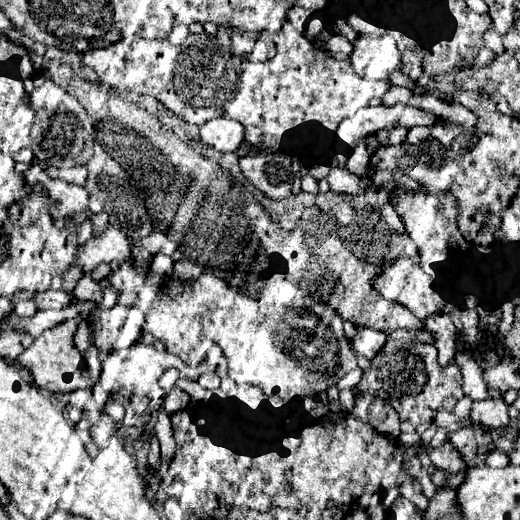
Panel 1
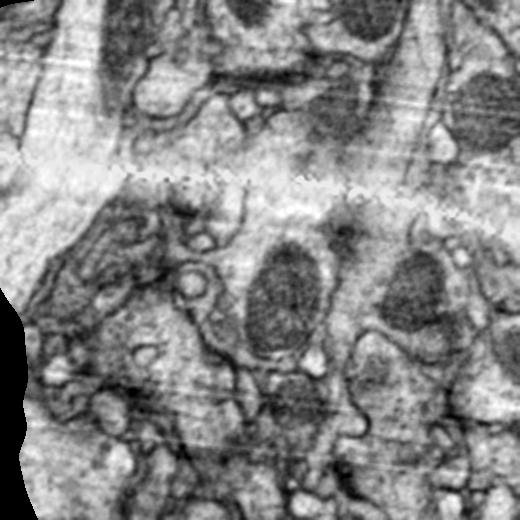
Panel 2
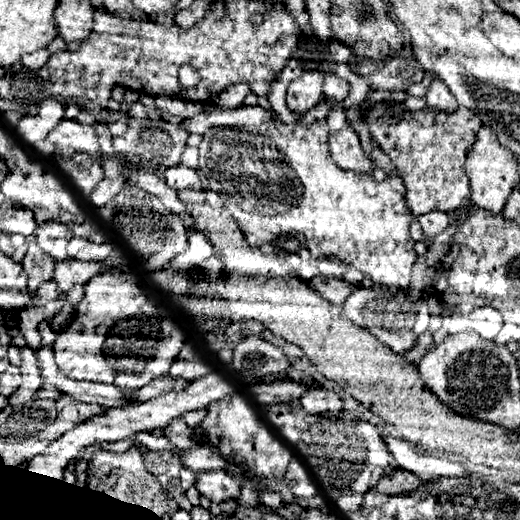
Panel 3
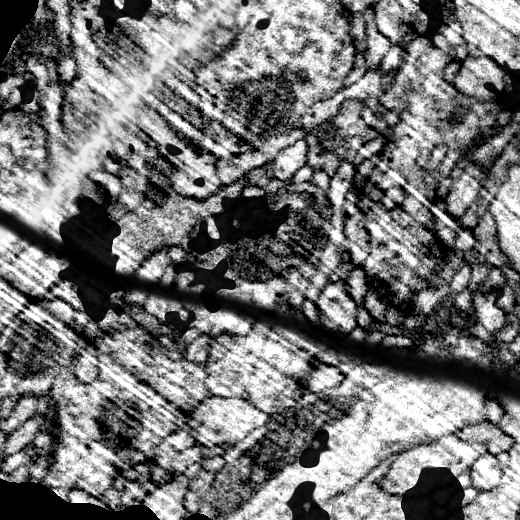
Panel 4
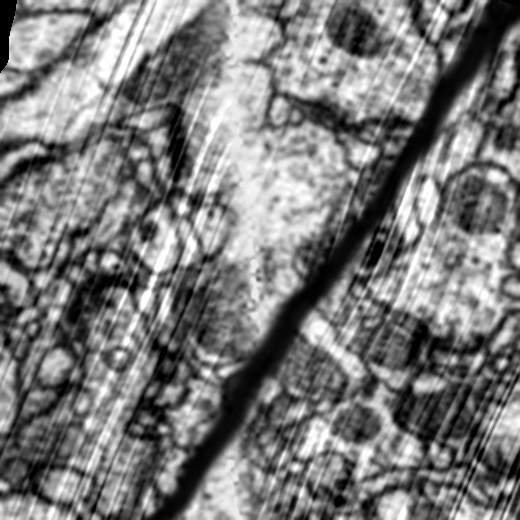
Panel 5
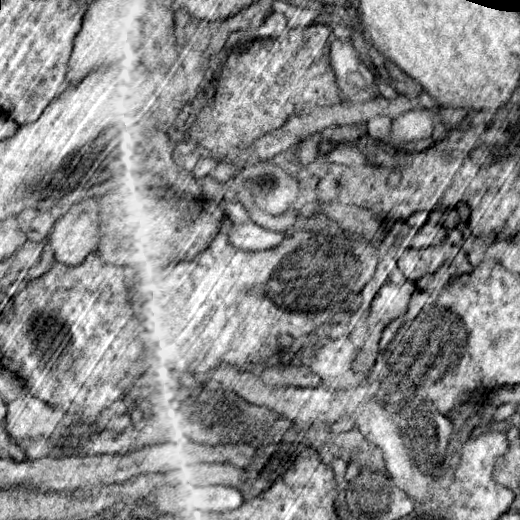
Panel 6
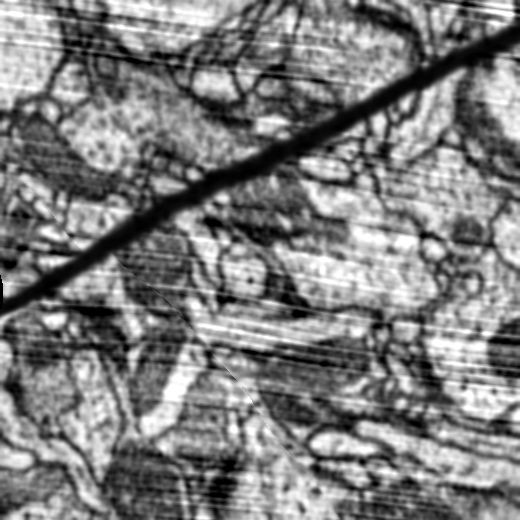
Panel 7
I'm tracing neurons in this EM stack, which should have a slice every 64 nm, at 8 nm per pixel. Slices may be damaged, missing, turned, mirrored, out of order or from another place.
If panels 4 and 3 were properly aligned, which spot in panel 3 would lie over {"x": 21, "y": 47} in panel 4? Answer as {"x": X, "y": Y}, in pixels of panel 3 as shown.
{"x": 152, "y": 437}

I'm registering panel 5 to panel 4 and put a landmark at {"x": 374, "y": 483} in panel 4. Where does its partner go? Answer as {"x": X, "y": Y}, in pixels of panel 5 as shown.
{"x": 83, "y": 22}

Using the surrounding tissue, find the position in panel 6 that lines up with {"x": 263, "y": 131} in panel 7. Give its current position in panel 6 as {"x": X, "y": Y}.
{"x": 357, "y": 167}

